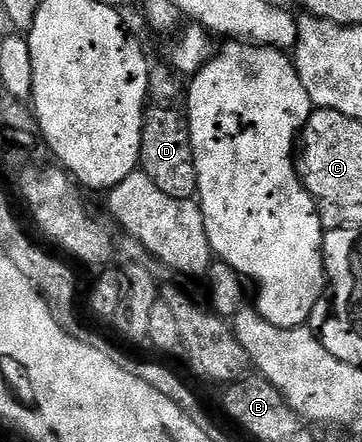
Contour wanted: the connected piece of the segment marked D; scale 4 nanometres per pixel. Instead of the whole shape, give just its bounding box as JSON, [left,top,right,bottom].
[139,106,199,199]

